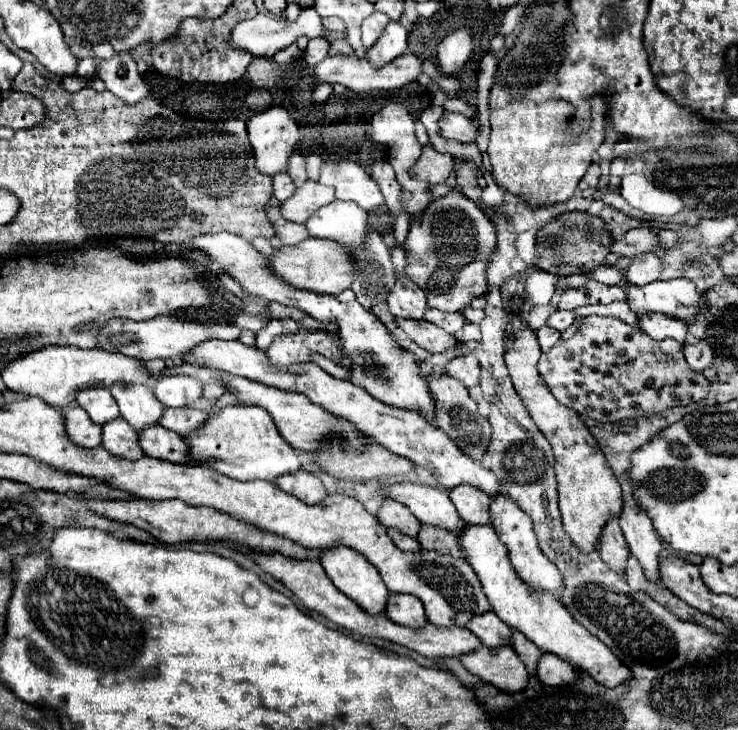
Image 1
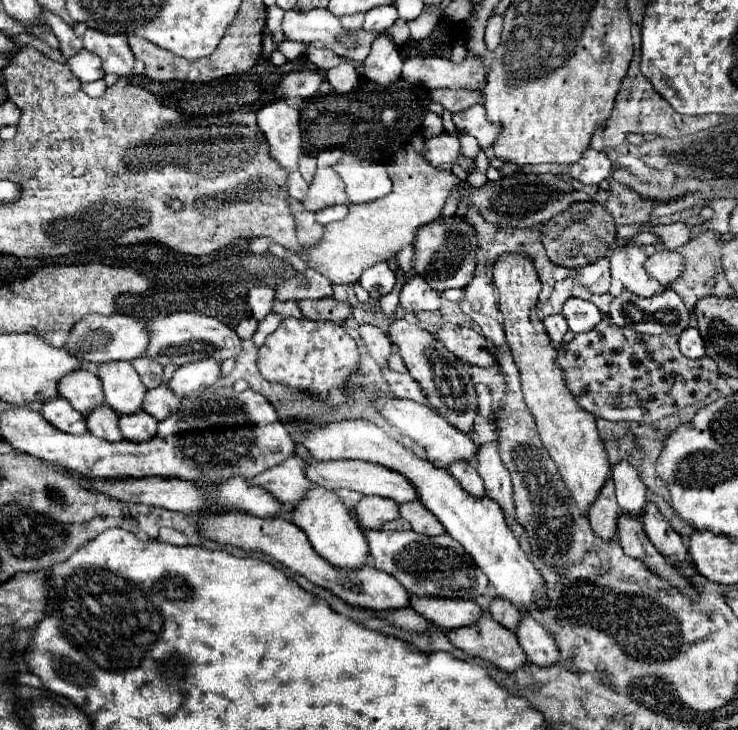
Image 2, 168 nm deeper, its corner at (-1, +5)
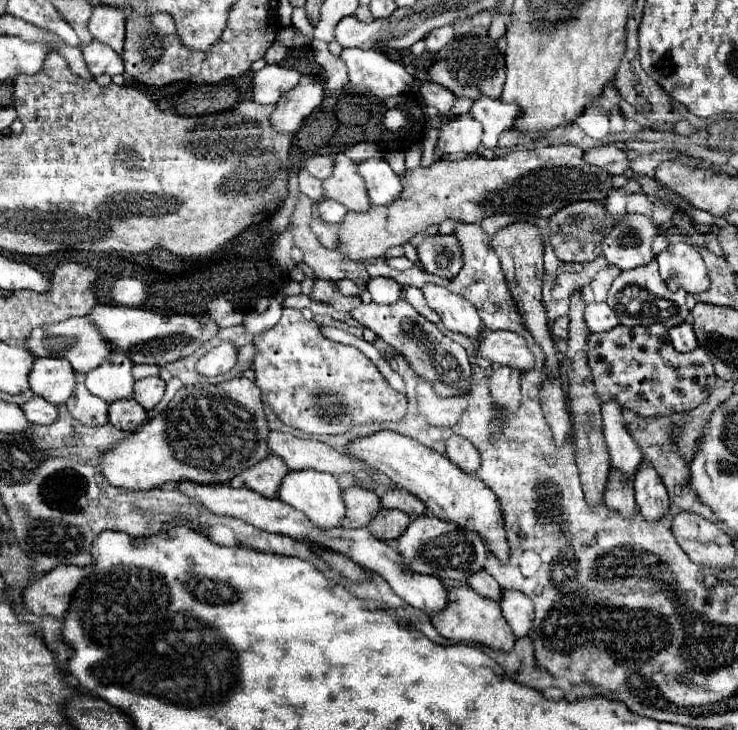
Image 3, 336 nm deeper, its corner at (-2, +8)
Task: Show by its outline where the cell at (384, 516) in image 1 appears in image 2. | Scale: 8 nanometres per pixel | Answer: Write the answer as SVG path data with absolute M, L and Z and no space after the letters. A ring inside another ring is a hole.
M365 496L355 506L355 512L361 518L363 528L381 528L385 522L397 520L401 516L399 504L383 496Z

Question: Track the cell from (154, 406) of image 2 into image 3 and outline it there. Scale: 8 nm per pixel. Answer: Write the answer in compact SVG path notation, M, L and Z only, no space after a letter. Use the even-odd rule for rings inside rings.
M144 377L134 383L134 399L146 409L154 409L166 391L166 383L160 377Z

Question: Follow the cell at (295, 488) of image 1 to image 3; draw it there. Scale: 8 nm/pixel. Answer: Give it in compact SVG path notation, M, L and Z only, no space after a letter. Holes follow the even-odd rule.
M274 455L264 457L260 463L244 469L234 479L230 479L230 487L248 487L264 497L276 497L278 483L286 477L286 465L282 459L274 459Z

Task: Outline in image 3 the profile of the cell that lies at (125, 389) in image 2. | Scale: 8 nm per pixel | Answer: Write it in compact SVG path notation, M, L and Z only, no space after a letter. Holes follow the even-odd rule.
M112 351L98 367L90 369L84 377L90 393L112 403L116 399L130 399L134 377L132 363L122 355L122 351Z

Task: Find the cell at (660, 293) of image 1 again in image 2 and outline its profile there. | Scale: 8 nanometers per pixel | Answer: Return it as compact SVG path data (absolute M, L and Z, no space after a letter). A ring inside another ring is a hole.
M641 244L621 246L611 254L609 260L611 260L613 280L619 280L629 292L633 292L641 298L649 298L653 294L661 294L661 292L669 290L669 286L659 284L655 278L651 278L643 270L645 254L641 250Z

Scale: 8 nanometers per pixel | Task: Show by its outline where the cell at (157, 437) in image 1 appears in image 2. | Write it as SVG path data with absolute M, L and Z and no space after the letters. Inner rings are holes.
M133 414L133 418L121 418L121 434L129 442L149 442L151 434L157 430L157 420L147 414Z

